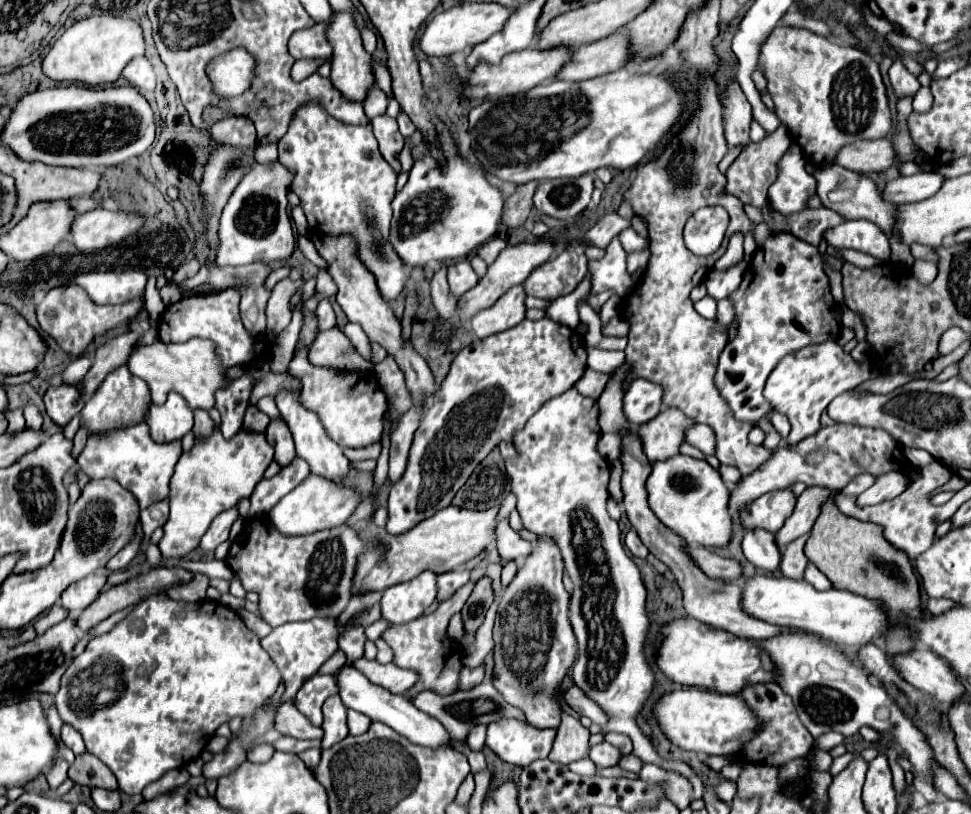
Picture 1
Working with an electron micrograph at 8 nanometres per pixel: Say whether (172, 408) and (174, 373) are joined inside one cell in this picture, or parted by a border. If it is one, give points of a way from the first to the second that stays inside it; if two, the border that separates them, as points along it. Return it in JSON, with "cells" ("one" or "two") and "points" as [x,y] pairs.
{"cells":"two","points":[[151,403],[155,405],[164,404],[167,400],[167,395],[174,391],[184,398],[191,413],[194,413]]}

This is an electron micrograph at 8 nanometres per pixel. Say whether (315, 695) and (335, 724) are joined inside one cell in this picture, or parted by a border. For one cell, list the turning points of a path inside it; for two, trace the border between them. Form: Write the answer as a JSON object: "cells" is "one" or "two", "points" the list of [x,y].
{"cells":"two","points":[[321,727],[321,725],[323,724],[322,706],[330,696],[333,696],[334,694],[338,693]]}

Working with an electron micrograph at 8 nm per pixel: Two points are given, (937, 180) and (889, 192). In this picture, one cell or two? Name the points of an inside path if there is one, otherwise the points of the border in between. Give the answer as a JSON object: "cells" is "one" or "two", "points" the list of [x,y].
{"cells":"one","points":[[911,184]]}

